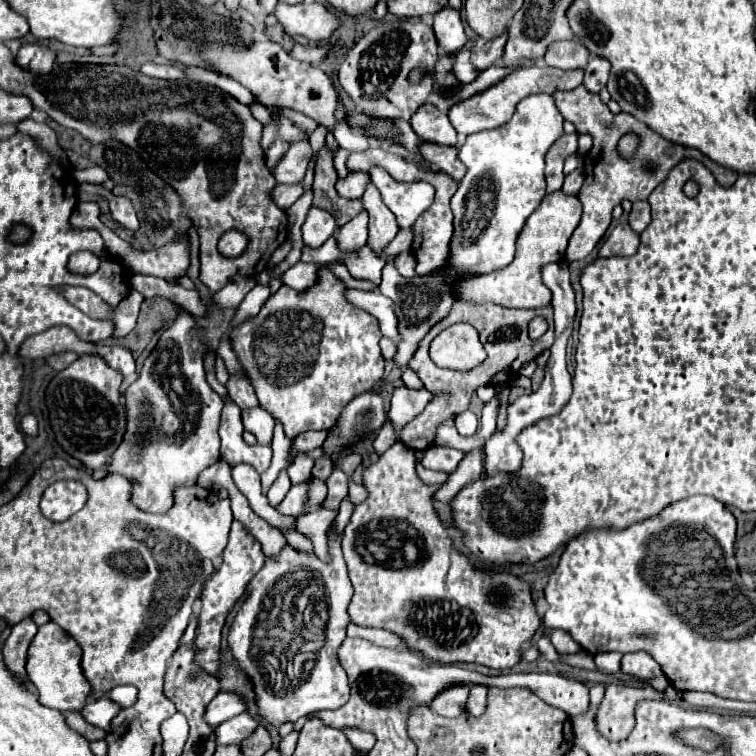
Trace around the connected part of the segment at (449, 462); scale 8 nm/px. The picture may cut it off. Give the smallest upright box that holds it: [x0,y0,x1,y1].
[421,447,465,473]

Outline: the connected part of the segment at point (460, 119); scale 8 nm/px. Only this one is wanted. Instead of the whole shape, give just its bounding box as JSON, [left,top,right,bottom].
[447,65,583,135]

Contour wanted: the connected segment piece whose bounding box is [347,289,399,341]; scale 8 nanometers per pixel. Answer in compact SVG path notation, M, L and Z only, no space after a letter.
M351 289L347 297L361 309L367 309L371 315L379 319L381 333L393 341L397 341L399 331L397 331L397 317L393 311L393 301L389 297L383 297L383 293L373 293L373 291L359 291Z

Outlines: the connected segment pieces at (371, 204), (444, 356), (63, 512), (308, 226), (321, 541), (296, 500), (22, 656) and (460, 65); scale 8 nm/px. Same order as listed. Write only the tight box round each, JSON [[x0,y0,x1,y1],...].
[[363,183,399,257],[431,325,487,371],[41,479,87,521],[301,205,337,247],[297,509,337,563],[279,497,307,515],[1,617,37,679],[453,51,479,83]]

